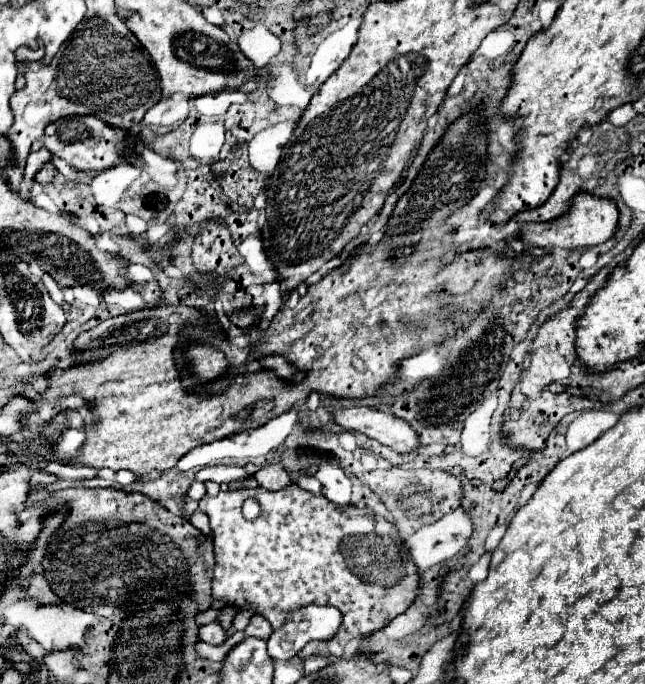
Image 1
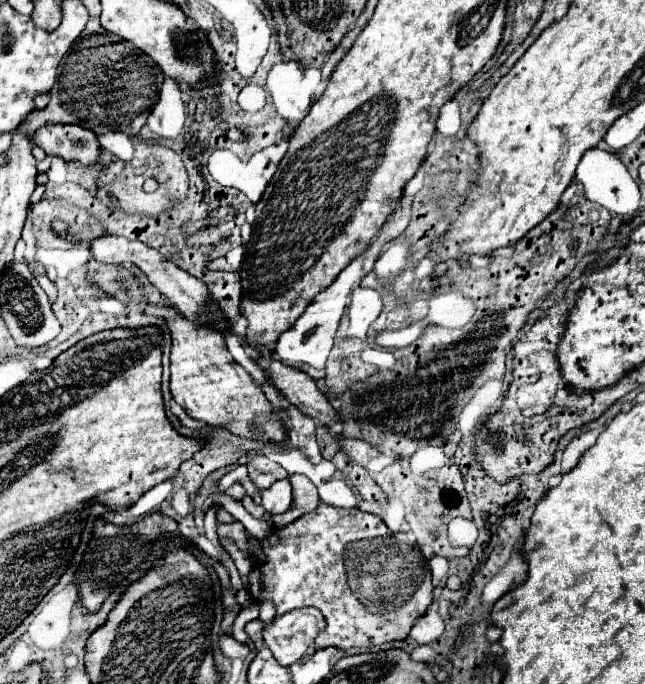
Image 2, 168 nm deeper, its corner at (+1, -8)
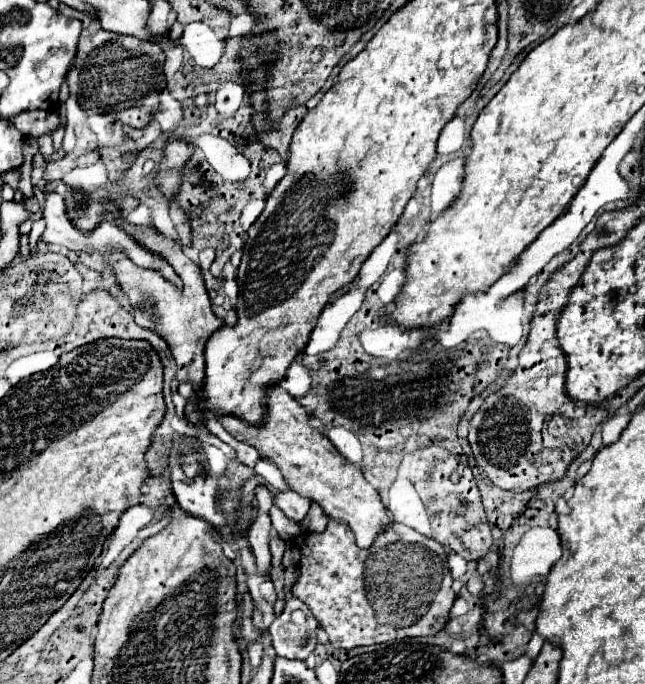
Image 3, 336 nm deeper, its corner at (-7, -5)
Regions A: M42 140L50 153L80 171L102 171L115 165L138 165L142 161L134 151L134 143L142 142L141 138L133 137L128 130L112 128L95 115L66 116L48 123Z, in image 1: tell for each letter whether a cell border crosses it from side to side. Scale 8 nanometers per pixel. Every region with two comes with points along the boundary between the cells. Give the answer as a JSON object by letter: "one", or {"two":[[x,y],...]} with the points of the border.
{"A":"one"}

